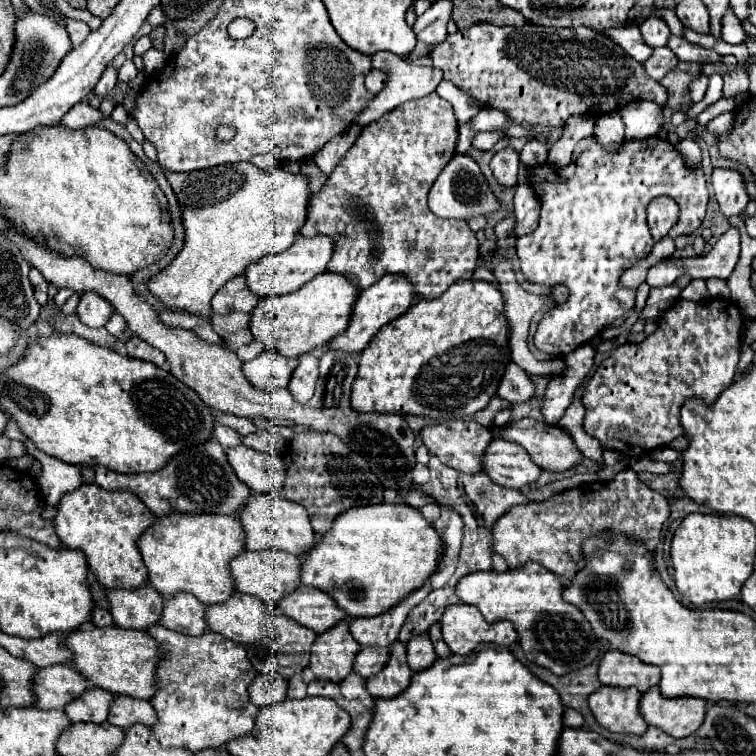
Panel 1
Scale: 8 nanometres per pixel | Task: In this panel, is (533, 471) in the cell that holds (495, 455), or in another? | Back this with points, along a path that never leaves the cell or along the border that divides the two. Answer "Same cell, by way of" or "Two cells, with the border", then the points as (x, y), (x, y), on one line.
Same cell, by way of (515, 460)

